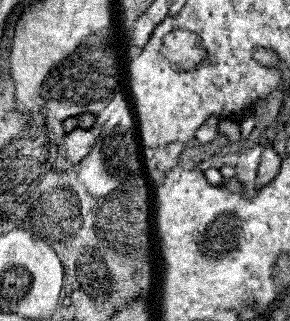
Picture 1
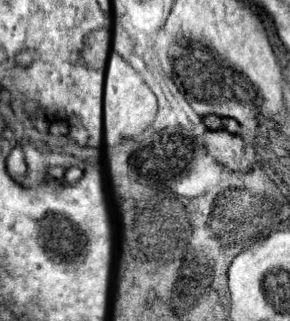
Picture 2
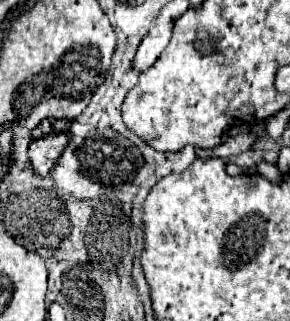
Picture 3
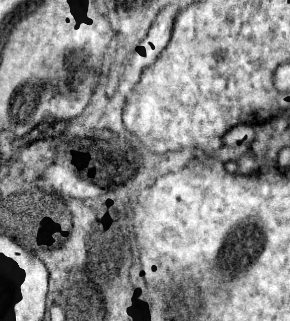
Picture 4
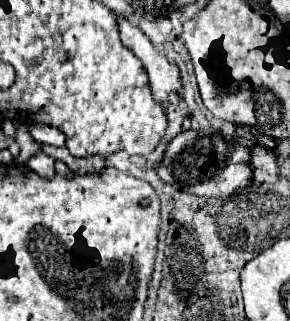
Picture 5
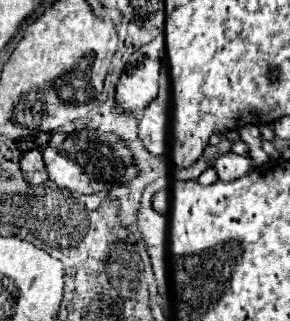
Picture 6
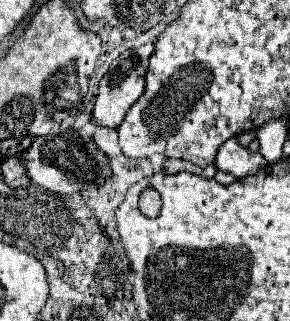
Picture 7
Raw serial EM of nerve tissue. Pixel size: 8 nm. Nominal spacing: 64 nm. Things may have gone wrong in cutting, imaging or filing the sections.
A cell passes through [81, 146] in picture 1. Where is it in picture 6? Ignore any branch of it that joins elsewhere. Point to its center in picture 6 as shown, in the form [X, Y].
[35, 170]

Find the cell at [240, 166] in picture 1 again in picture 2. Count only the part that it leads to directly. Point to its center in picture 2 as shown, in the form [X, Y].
[32, 157]

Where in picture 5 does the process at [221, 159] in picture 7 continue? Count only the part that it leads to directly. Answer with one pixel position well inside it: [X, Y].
[42, 165]

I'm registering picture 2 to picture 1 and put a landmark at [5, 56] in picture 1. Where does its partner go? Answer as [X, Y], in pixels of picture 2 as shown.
[280, 56]

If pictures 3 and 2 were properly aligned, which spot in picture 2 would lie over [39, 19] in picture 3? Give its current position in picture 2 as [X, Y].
[232, 17]

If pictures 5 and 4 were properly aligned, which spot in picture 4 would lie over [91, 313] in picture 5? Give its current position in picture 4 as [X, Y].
[198, 313]

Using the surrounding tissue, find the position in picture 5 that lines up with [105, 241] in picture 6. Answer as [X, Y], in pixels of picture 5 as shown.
[199, 243]

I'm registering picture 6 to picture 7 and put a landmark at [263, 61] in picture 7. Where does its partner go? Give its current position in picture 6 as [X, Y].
[250, 63]

